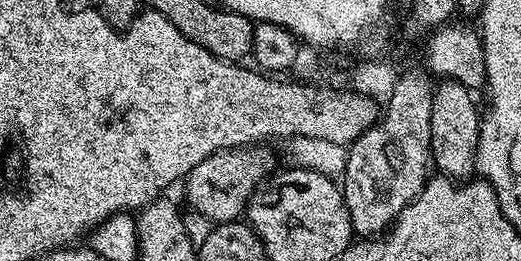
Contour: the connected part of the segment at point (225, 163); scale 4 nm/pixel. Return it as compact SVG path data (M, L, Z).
M266 144L233 146L231 150L221 150L208 156L208 160L200 160L200 164L196 164L196 168L190 170L184 182L186 198L190 201L189 209L195 214L202 214L214 224L239 221L247 213L250 199L253 198L254 193L275 173L274 154L268 147L269 145Z

